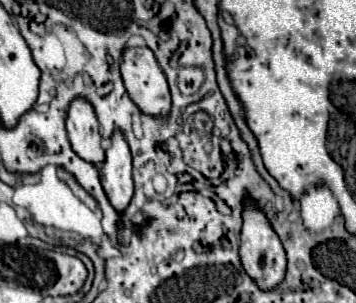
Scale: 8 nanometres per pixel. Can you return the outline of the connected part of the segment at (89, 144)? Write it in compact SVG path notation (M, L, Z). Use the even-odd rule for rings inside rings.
M75 97L69 105L67 135L73 151L81 159L89 163L101 163L105 159L105 151L101 149L99 121L97 121L95 109L83 97Z

